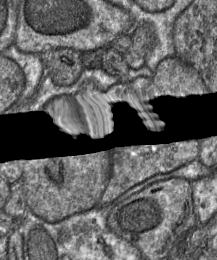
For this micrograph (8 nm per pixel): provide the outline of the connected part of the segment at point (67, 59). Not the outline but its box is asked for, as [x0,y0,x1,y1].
[41,48,84,85]

